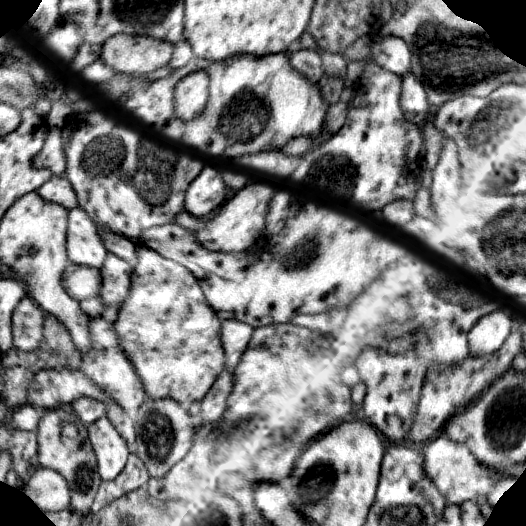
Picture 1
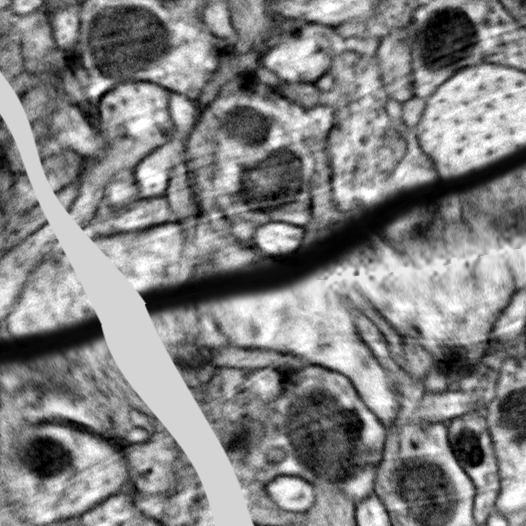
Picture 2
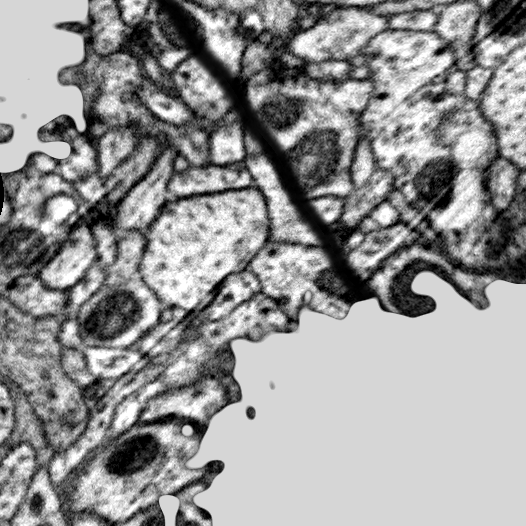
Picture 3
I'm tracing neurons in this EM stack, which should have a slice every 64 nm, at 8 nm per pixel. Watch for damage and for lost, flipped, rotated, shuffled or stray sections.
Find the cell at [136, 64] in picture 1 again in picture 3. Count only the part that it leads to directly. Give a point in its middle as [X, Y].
[459, 18]

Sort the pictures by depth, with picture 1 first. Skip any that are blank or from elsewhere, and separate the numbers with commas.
1, 2, 3

